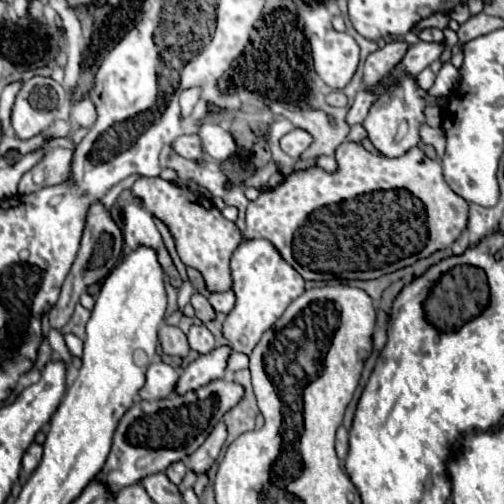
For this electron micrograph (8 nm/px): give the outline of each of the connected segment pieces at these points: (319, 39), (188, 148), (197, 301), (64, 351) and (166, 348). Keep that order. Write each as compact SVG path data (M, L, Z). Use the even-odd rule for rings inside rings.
M329 30L325 36L311 36L311 50L319 78L333 90L343 90L359 66L359 46L353 36Z
M185 134L185 136L175 138L171 148L185 158L201 160L201 138L197 134Z
M195 292L195 294L191 296L191 306L195 308L195 316L197 316L201 322L209 322L209 320L215 318L215 310L211 308L209 300L207 300L203 294Z
M51 329L47 339L54 354L57 355L68 367L71 363L71 354L65 344L62 334L58 330Z
M161 324L161 328L159 328L159 344L163 348L163 354L181 356L181 358L185 358L189 354L187 336L177 326Z

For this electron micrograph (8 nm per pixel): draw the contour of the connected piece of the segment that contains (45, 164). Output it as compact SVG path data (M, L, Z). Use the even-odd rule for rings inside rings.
M55 148L49 150L27 172L19 182L19 194L31 194L43 186L57 186L59 182L67 182L71 178L71 158L73 150Z

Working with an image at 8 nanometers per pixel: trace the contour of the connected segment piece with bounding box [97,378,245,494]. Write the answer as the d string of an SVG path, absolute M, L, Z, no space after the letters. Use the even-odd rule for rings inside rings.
M219 378L191 394L171 396L155 402L141 400L133 404L117 426L111 454L103 470L97 474L97 480L105 482L109 490L117 494L119 488L135 484L143 476L165 472L169 464L193 454L205 442L207 434L215 428L215 424L239 404L243 394L245 390L241 384L227 378Z

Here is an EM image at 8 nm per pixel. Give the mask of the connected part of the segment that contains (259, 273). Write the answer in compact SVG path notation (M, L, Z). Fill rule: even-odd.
M243 240L231 256L231 280L235 292L235 308L227 314L223 324L223 336L235 352L251 354L263 332L267 332L281 316L283 310L305 292L303 276L285 262L285 258L271 246L271 242Z

